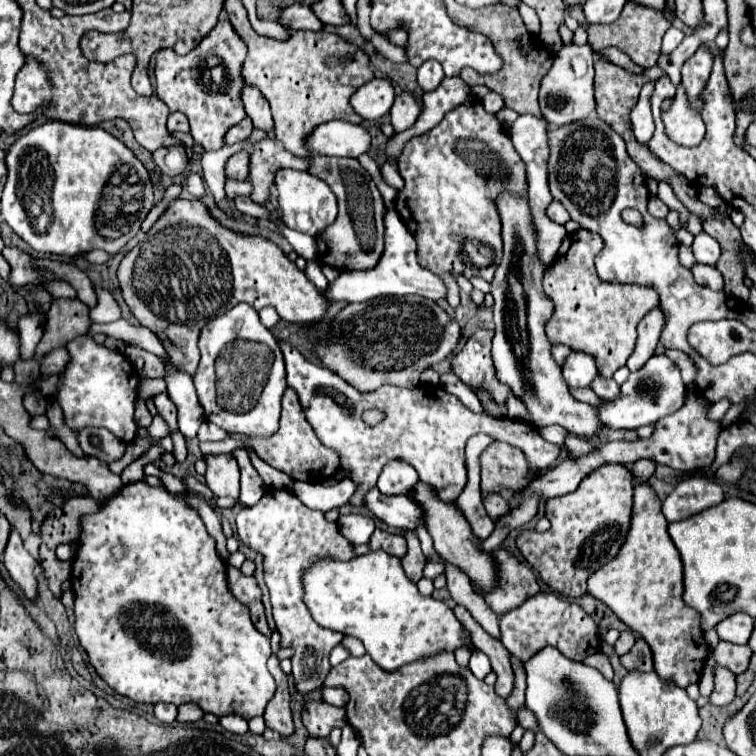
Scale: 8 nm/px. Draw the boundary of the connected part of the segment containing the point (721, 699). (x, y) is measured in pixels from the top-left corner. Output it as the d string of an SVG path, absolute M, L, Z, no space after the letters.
M717 666L713 682L715 688L711 692L711 704L727 706L735 698L735 674L731 670L725 670L723 666Z

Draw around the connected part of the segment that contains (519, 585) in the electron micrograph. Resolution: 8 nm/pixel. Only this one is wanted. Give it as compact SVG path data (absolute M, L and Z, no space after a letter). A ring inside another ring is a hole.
M495 550L493 556L497 558L499 566L499 584L491 594L485 596L485 602L493 612L501 616L537 594L539 586L533 572L523 566L511 552Z

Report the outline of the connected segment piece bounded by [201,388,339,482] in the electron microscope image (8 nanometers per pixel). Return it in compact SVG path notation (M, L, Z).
M287 388L285 396L283 396L281 426L279 426L277 434L273 434L271 438L245 438L245 436L232 434L227 437L227 440L221 440L221 442L201 442L201 452L203 454L223 454L223 452L231 452L235 448L247 448L247 446L251 446L257 452L257 456L261 460L265 460L269 466L285 472L293 480L323 482L327 478L333 478L335 472L337 472L337 468L339 468L339 456L337 456L337 452L333 452L331 448L323 446L317 440L313 428L305 420L305 414L301 410L297 394L291 388Z

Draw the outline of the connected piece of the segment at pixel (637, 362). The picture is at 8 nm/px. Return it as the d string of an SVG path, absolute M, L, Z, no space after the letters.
M655 308L638 324L635 350L627 360L627 368L631 372L637 372L653 356L661 330L663 330L663 314L661 308Z

